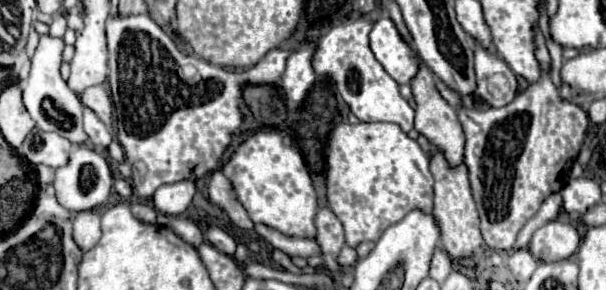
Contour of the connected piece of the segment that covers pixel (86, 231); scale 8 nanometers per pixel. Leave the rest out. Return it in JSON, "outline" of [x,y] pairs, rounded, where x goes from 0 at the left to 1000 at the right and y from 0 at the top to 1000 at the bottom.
{"outline":[[[150,724],[127,731],[120,745],[120,821],[134,869],[150,862],[167,821],[167,745]]]}

